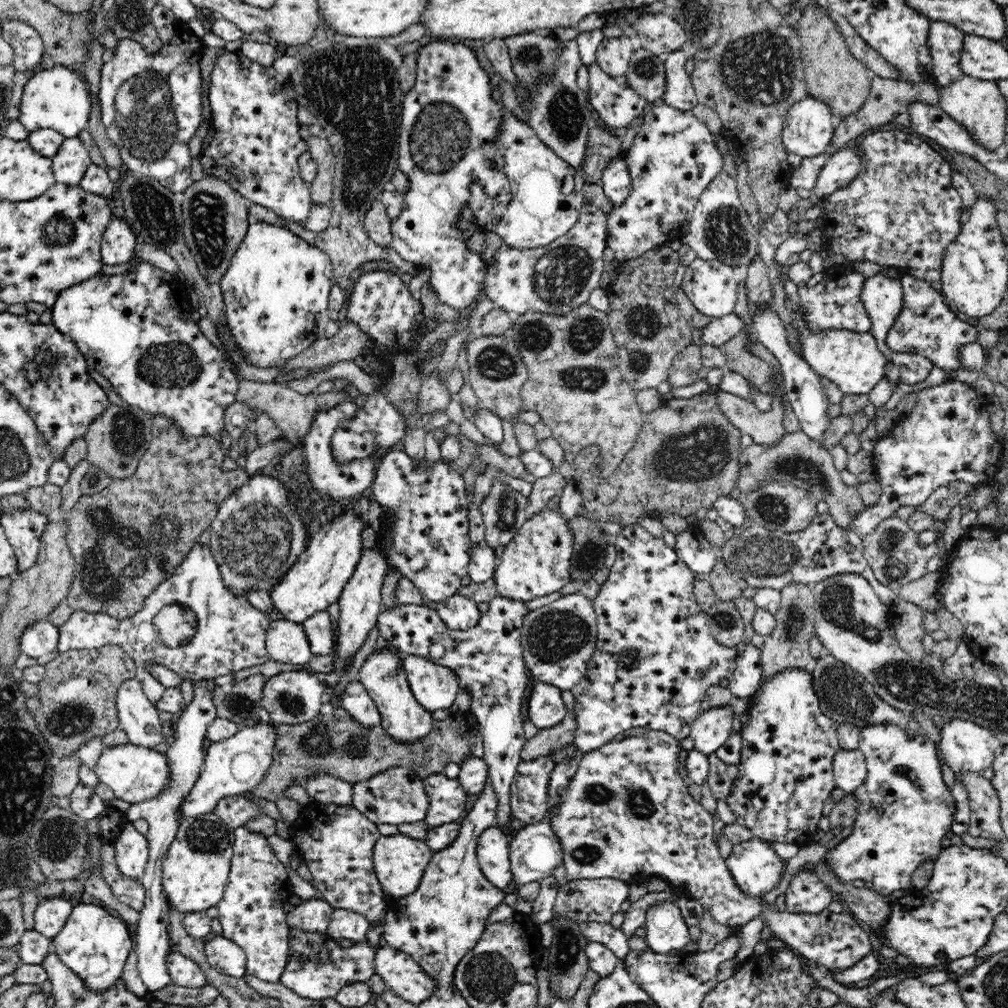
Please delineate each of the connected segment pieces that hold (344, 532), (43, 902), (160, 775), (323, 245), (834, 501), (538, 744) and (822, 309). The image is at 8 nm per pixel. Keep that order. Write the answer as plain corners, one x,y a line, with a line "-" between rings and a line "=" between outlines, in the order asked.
349,507
336,512
335,519
311,537
306,550
298,556
298,560
290,566
286,575
269,592
275,609
284,617
282,620
303,624
310,616
324,612
332,603
338,602
362,556
360,532
365,525
360,515
=
64,897
41,898
34,913
33,928
53,939
63,929
72,909
72,904
=
129,742
103,749
95,771
99,776
99,782
106,784
116,799
122,799
131,805
153,799
163,793
171,781
167,754
162,753
162,749
138,747
=
334,44
330,50
318,52
307,52
298,56
297,69
289,76
293,89
297,95
299,105
306,107
322,125
324,137
330,142
336,158
334,174
333,196
334,203
331,209
330,222
323,232
314,233
305,230
296,221
285,219
285,224
290,231
300,239
306,240
310,245
316,246
324,251
331,260
333,275
342,290
350,286
350,274
365,262
385,260
398,268
398,271
417,275
421,272
418,265
414,265
406,259
402,259
391,248
377,246
372,241
363,225
363,216
370,205
379,198
383,192
384,184
391,182
392,176
398,169
398,138
401,132
401,117
403,112
403,101
406,99
407,91
398,82
398,73
392,66
390,60
378,54
376,48
370,46
346,46
346,44
=
802,430
786,433
782,440
772,446
752,443
745,449
741,449
738,462
740,474
736,493
746,491
751,494
764,480
786,480
812,493
818,502
820,500
826,502
828,513
832,515
834,523
844,531
854,530
855,516
866,508
857,487
848,486
843,481
841,473
834,467
829,450
820,447
820,443
816,443
=
570,708
560,723
551,728
540,729
536,736
527,739
521,752
521,760
531,761
538,757
546,757
546,754
575,742
576,730
576,714
=
852,271
848,274
834,272
834,274
826,274
821,282
811,287
798,286
790,280
786,280
784,286
788,298
797,306
802,306
802,313
812,330
839,328
858,333
870,333
872,321
861,299
866,280
868,280
866,276
860,272

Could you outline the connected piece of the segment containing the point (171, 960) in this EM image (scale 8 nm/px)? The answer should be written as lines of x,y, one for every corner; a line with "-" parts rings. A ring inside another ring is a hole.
173,950
167,956
167,967
171,975
171,982
186,988
200,988
207,984
205,972
182,953

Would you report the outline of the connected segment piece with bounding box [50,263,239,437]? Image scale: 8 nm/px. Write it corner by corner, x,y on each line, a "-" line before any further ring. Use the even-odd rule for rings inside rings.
140,263
122,274
112,276
96,275
88,280
64,288
58,294
56,302
54,302
50,309
54,327
60,333
72,339
72,342
78,347
78,351
82,353
82,357
86,359
87,364
112,383
112,389
118,393
118,396
120,396
124,403
141,408
150,416
162,415
166,417
184,437
217,437
220,432
225,430
226,408
237,401
236,393
239,380
231,372
230,367
228,367
224,353
214,343
206,339
206,336
200,331
200,327
198,327
200,315
191,305
188,292
183,289
182,282
177,278
177,275
160,270
160,268
156,268
156,266
152,266
150,263

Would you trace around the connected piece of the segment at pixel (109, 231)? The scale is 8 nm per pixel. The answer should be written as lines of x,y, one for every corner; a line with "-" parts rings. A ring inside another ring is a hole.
113,217
107,227
100,249
102,264
116,266
129,262
137,248
134,232
124,219
117,217

